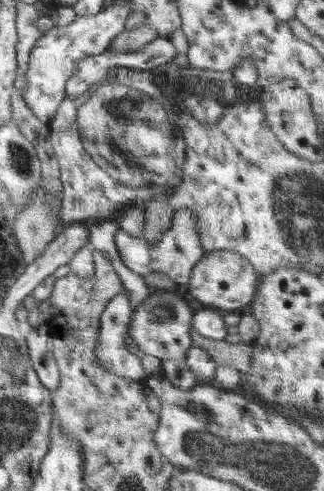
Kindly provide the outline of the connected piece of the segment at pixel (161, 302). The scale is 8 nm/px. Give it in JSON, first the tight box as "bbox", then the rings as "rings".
{"bbox":[128,287,192,360],"rings":[[[151,287],[150,294],[134,309],[128,329],[129,339],[143,352],[159,360],[183,360],[192,347],[191,308],[185,298],[174,290],[161,290]]]}

